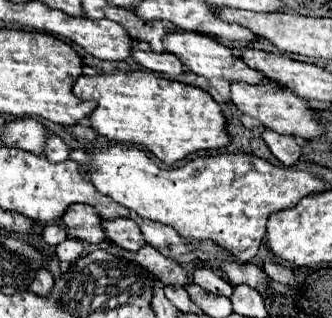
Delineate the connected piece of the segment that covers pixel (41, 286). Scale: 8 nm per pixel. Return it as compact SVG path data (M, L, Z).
M40 268L40 270L36 272L34 282L30 284L30 290L32 290L34 294L48 294L48 292L52 290L52 286L54 286L54 278L52 278L52 274L50 274L48 270Z

